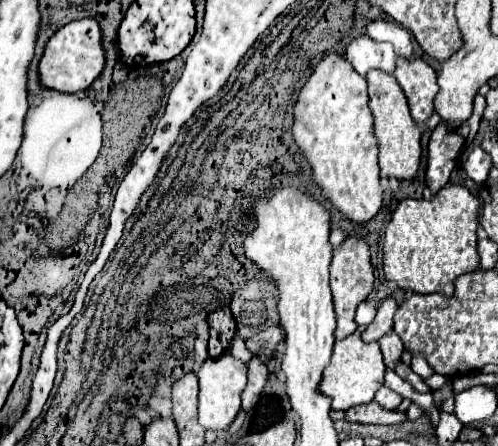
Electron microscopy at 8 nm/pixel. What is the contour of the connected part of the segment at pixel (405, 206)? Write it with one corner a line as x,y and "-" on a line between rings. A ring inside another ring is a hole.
445,185
431,199
405,199
395,209
383,243
383,273
387,281
395,281
401,289
409,289
413,293
443,293
447,297
453,295
453,281
469,271
479,267
477,253
477,227
479,227
479,199
463,185

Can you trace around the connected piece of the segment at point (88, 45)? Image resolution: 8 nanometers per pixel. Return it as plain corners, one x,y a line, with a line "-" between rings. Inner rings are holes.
93,17
67,23
63,29
59,29
49,39
45,55
39,63
41,83
49,89
63,93
77,93
87,89
105,69
105,49
101,45
101,37
103,37
101,25

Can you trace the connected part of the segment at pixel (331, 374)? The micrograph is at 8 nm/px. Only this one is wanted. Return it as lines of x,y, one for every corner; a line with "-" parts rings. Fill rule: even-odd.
363,327
357,329
357,333
349,335
347,339
341,339
341,341
335,341
335,349
333,349
333,357
331,357
331,363
325,367
325,373
323,373
323,381
321,381
321,393
329,395
333,399
331,407
333,409
351,409
351,407
357,407
357,405
365,405
365,403
371,403
377,389
385,383
385,363
383,363
383,357
381,357
381,349
375,343
365,343
361,339
361,333
363,333

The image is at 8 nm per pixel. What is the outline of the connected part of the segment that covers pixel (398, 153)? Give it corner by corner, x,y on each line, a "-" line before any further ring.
371,71
367,75
367,83
369,83
369,107
373,113
373,133
379,145
381,179
389,177
395,177
399,181
413,179
421,165
421,129
409,113
407,99
395,77
389,77
381,71

